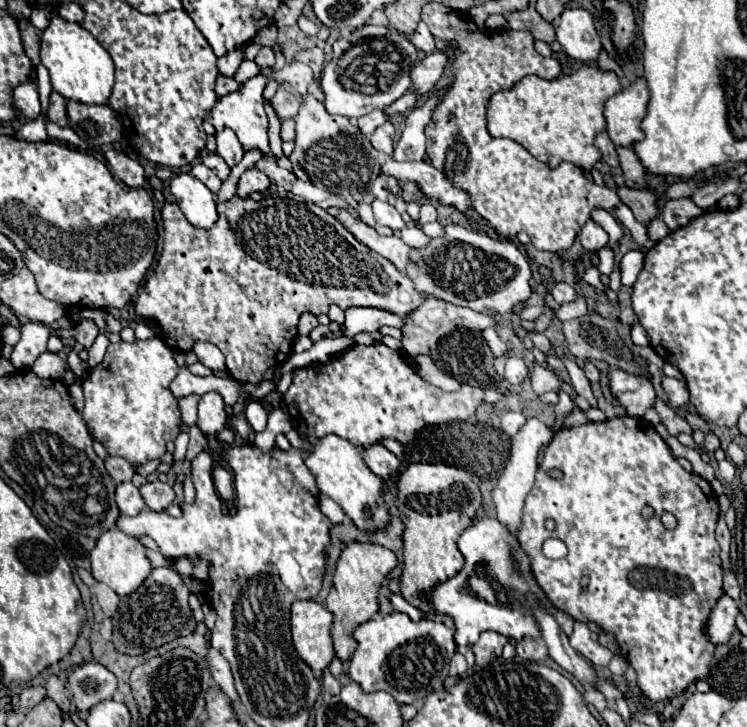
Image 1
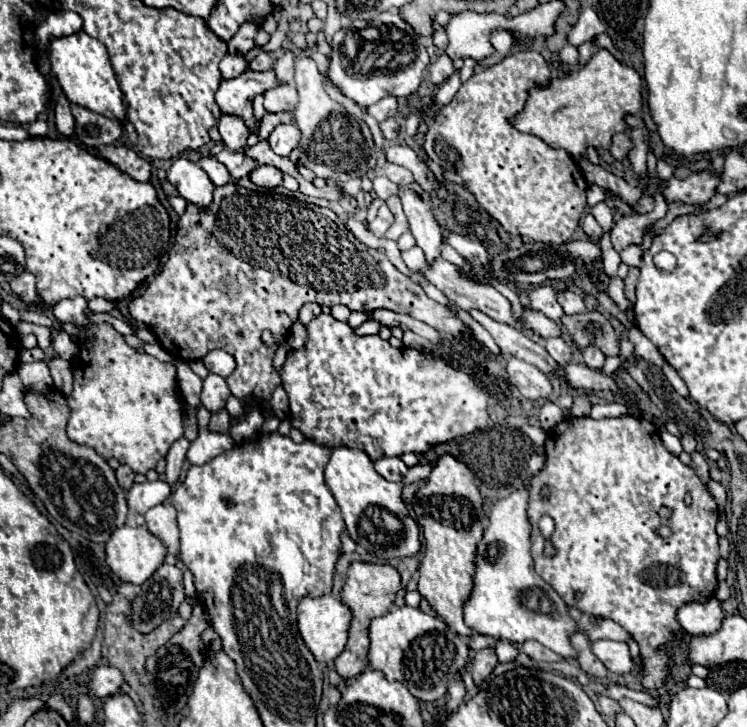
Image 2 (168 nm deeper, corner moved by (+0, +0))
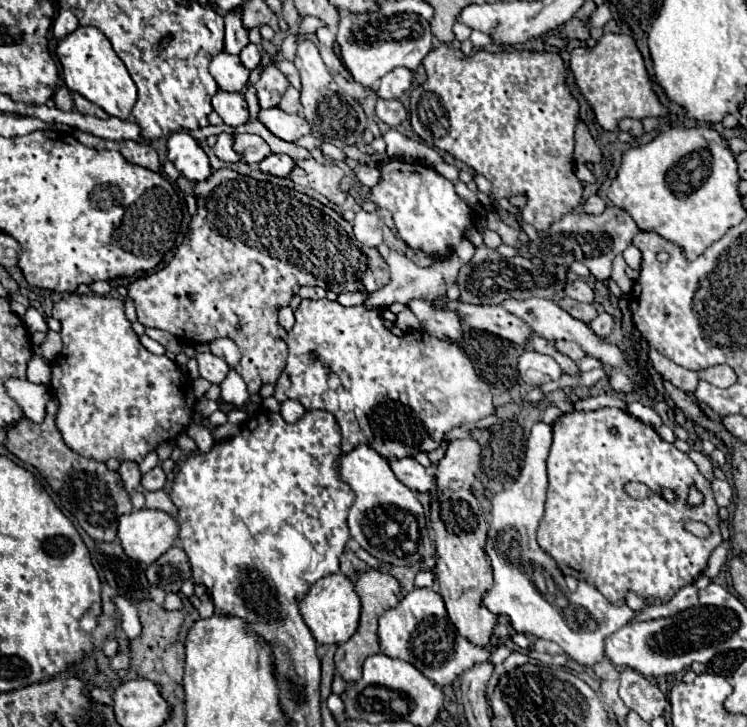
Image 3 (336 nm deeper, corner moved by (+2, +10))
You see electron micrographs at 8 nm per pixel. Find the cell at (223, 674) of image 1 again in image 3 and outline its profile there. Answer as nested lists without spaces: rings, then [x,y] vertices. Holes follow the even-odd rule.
[[[204,592],[204,594],[200,596],[200,608],[198,608],[198,612],[200,612],[202,618],[212,616],[212,612],[214,612],[214,602],[212,602],[212,598],[210,598],[208,592]]]

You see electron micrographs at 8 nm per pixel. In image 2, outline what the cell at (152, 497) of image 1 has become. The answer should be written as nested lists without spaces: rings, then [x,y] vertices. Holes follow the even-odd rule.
[[[180,438],[176,440],[176,444],[172,444],[166,459],[166,482],[172,486],[176,480],[178,480],[178,474],[181,473],[182,462],[186,460],[186,450],[188,450],[188,440],[186,438]]]

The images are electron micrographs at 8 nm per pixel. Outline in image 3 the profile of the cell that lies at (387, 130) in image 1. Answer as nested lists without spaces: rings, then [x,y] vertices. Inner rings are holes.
[[[378,98],[375,107],[376,116],[388,126],[398,126],[406,118],[406,108],[400,100],[384,100]]]

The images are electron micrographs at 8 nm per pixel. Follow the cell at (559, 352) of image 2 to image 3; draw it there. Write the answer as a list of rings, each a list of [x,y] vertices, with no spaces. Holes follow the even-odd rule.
[[[556,342],[554,346],[556,346],[556,350],[558,350],[560,354],[564,354],[564,356],[572,358],[574,362],[586,356],[586,354],[584,354],[584,350],[582,350],[578,344],[574,344],[574,342]]]

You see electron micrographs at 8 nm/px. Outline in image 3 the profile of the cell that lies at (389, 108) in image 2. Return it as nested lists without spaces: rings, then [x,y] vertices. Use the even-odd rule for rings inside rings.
[[[404,66],[394,68],[392,72],[388,72],[380,84],[378,84],[378,96],[380,98],[400,98],[404,90],[410,88],[414,80],[414,70],[408,70]]]

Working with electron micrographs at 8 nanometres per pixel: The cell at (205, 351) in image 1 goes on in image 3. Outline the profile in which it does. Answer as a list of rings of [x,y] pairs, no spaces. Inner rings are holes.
[[[218,338],[210,344],[210,352],[220,356],[222,360],[226,360],[226,364],[230,368],[234,368],[238,362],[240,362],[240,350],[238,346],[230,340],[230,338]]]

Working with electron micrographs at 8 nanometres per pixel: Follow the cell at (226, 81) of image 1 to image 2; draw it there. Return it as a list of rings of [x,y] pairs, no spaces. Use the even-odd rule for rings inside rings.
[[[226,54],[224,60],[220,62],[220,74],[222,74],[224,80],[232,80],[232,78],[240,76],[246,68],[248,68],[248,66],[246,66],[246,60],[244,60],[244,56],[240,56],[240,54],[236,54],[236,56]]]

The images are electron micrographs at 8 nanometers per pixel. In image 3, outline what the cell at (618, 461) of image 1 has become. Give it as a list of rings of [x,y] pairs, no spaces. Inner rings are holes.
[[[602,408],[602,410],[596,410],[596,412],[568,412],[564,414],[562,418],[558,418],[554,422],[554,442],[552,442],[552,448],[550,448],[550,456],[548,456],[548,478],[550,478],[550,486],[548,486],[548,500],[546,500],[546,510],[544,510],[544,518],[540,520],[540,526],[538,526],[538,544],[542,550],[546,550],[560,566],[560,570],[564,574],[570,574],[574,576],[576,580],[584,580],[584,582],[590,582],[594,584],[606,598],[610,598],[610,602],[624,602],[624,596],[628,590],[634,590],[640,598],[660,598],[660,600],[670,600],[682,586],[686,584],[692,584],[700,574],[702,570],[706,568],[708,564],[708,558],[712,554],[712,550],[722,542],[720,538],[720,520],[718,520],[718,506],[714,502],[714,496],[712,496],[712,490],[710,490],[710,482],[698,472],[696,464],[690,460],[688,454],[680,452],[674,444],[668,444],[664,442],[656,430],[648,424],[642,424],[638,420],[634,420],[632,416],[628,416],[624,410],[620,408]],[[610,428],[618,428],[618,434],[614,436],[610,432]],[[626,482],[640,482],[640,484],[646,484],[650,490],[652,490],[652,496],[648,498],[642,498],[642,500],[636,500],[636,498],[630,498],[626,492],[624,492],[624,484]],[[690,486],[696,486],[702,494],[704,494],[704,504],[698,506],[698,508],[690,508],[686,504],[686,498],[688,498],[688,490]],[[662,490],[672,490],[676,494],[676,502],[668,502],[662,498]],[[686,520],[698,520],[698,522],[704,522],[712,528],[712,534],[708,538],[698,538],[694,534],[690,534],[684,524]]]

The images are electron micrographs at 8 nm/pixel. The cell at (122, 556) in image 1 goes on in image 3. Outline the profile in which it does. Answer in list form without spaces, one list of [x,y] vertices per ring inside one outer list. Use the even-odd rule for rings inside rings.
[[[142,508],[120,518],[118,540],[132,560],[152,564],[176,542],[178,530],[176,518],[168,512]]]

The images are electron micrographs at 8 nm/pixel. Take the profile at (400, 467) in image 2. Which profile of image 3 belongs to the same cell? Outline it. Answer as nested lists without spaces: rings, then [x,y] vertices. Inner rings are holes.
[[[402,458],[390,464],[402,484],[418,492],[436,492],[436,476],[414,458]]]

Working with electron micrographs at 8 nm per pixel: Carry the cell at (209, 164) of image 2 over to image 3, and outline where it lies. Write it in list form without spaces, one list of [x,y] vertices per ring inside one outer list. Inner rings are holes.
[[[222,132],[218,136],[218,142],[214,146],[214,154],[220,160],[224,160],[224,162],[238,162],[238,160],[242,160],[242,156],[234,150],[234,136],[226,134],[226,132]]]

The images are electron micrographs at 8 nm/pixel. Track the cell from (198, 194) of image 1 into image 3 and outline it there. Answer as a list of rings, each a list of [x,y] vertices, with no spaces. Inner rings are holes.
[[[186,130],[174,132],[168,138],[168,160],[192,182],[206,180],[212,170],[206,152]]]

